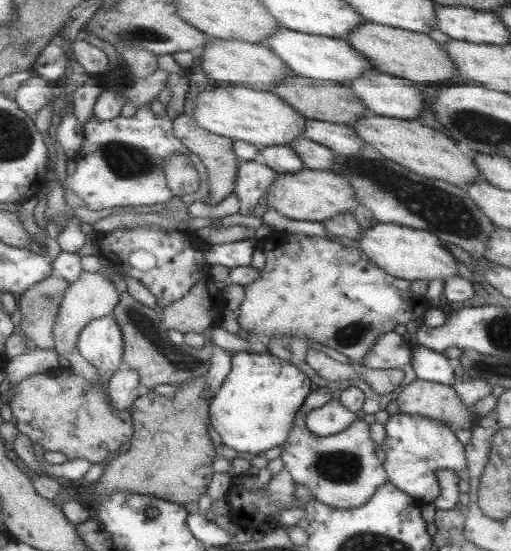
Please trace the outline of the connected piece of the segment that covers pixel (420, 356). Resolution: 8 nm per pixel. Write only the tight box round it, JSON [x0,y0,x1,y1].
[412,345,454,386]

